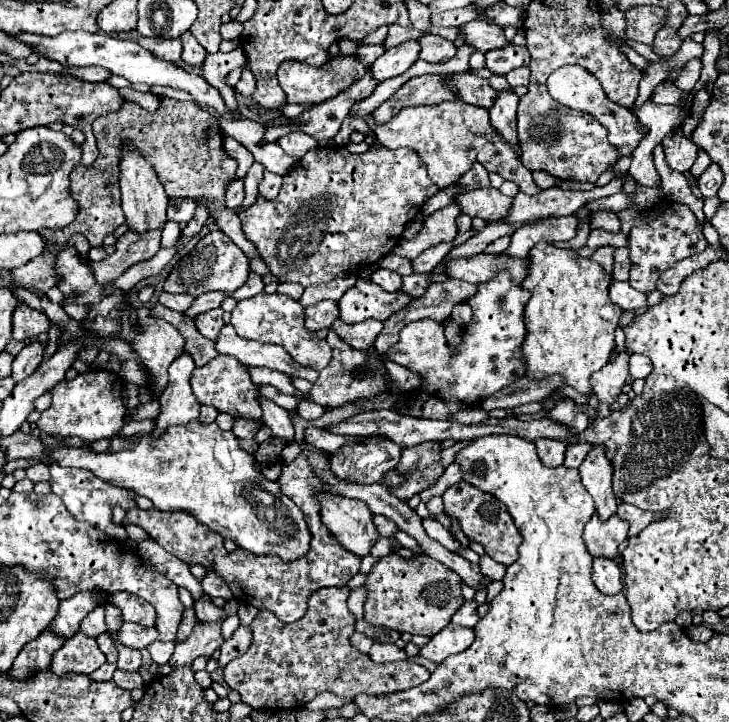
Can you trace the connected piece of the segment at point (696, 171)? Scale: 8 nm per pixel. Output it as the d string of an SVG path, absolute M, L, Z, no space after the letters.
M700 149L700 151L698 151L698 159L696 159L696 163L692 165L692 169L690 169L690 173L692 173L692 177L694 177L694 183L698 183L700 175L708 169L708 165L710 165L710 163L712 163L712 161L710 161L708 153L706 153L704 149Z

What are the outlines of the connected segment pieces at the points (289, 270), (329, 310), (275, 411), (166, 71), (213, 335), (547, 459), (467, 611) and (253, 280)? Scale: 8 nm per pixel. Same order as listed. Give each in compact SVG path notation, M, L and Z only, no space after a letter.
M374 143L366 153L352 155L346 147L318 147L296 161L292 171L282 177L276 201L258 201L240 213L242 231L256 245L270 273L280 281L300 283L304 287L332 281L338 273L358 273L362 267L380 261L398 245L404 227L416 219L424 201L440 189L426 173L424 161L412 149L386 149Z
M320 301L316 305L306 307L304 313L306 313L304 327L308 331L318 331L318 329L324 329L324 327L330 327L338 319L336 301Z
M258 397L258 403L264 411L262 415L262 421L274 431L274 435L278 437L284 437L284 439L294 439L292 437L292 423L290 423L290 417L288 417L288 411L286 409L280 409L274 401L266 399L266 397Z
M66 31L66 33L60 33L56 37L46 37L46 35L36 35L36 33L16 33L16 39L18 41L24 41L28 47L32 47L34 51L38 51L44 59L56 61L60 65L68 65L68 67L98 65L98 67L104 67L104 69L112 71L114 75L122 75L130 83L170 85L170 87L176 87L176 89L184 89L184 91L192 93L196 97L196 101L214 107L222 117L226 117L226 119L244 119L242 115L232 115L226 109L226 105L224 105L224 101L220 97L220 91L214 89L212 85L208 85L204 81L204 77L192 75L192 73L188 73L184 69L174 67L168 61L162 61L162 59L154 57L150 51L144 51L134 41L130 43L130 41L124 41L124 39L114 39L114 37L108 37L108 35L86 33L86 31Z
M218 307L218 309L212 309L212 311L206 311L206 313L198 315L198 317L194 319L196 329L198 329L206 339L216 341L218 335L220 335L220 329L224 327L222 313L224 313L224 311Z
M548 439L534 441L534 445L536 445L536 453L538 453L540 461L546 467L560 467L562 465L566 445L560 445L560 441L548 441Z
M480 589L480 593L476 593L472 601L466 601L466 603L454 613L452 623L464 625L464 627L474 627L474 625L480 621L476 609L478 609L482 603L486 603L486 589Z
M250 273L250 275L248 275L246 285L244 285L240 291L236 291L232 297L234 297L236 301L240 301L240 299L248 299L248 297L252 297L252 295L260 293L262 289L264 289L262 277L260 277L260 275L256 275L256 273Z

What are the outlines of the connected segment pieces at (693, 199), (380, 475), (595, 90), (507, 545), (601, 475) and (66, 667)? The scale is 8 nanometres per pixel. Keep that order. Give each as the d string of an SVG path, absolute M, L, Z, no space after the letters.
M658 145L654 149L654 165L656 165L656 171L660 173L662 177L662 191L664 195L670 199L670 201L680 201L680 203L686 203L688 207L692 207L692 211L696 213L700 225L704 225L704 213L702 213L702 205L704 205L704 199L696 197L690 189L690 183L686 179L686 175L670 169L666 165L666 157L662 153L662 145Z
M368 437L366 443L346 443L342 451L330 455L330 469L342 481L372 485L372 483L380 483L384 479L384 473L398 465L400 455L402 455L402 447L396 445L394 441L388 441L386 437Z
M567 65L556 69L550 77L548 77L548 93L554 101L558 101L560 105L574 109L574 111L582 111L582 113L590 113L594 115L602 127L606 127L608 131L608 143L612 147L618 149L620 157L632 155L632 151L638 147L638 143L642 141L642 137L646 135L646 131L640 129L640 123L636 121L634 113L614 101L610 101L606 95L600 82L583 67L577 65Z
M458 481L456 485L448 487L442 495L444 499L444 513L460 523L462 533L484 547L486 555L490 555L494 561L510 567L518 559L518 545L520 545L520 531L516 529L510 513L506 507L492 497L490 493L484 493L476 489L474 485L468 485L466 481Z
M592 447L584 463L578 467L584 489L592 495L596 515L600 521L608 521L618 507L618 499L612 493L612 467L604 457L604 449Z
M82 631L66 641L52 657L52 671L56 675L76 673L76 675L90 675L104 663L104 653L98 649L96 639L84 635Z

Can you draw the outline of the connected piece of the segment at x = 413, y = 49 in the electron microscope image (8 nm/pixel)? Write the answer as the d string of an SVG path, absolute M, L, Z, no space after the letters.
M408 39L400 43L398 47L386 51L382 57L378 57L372 65L372 75L376 75L378 81L392 79L404 71L408 71L420 53L420 43L418 39Z

